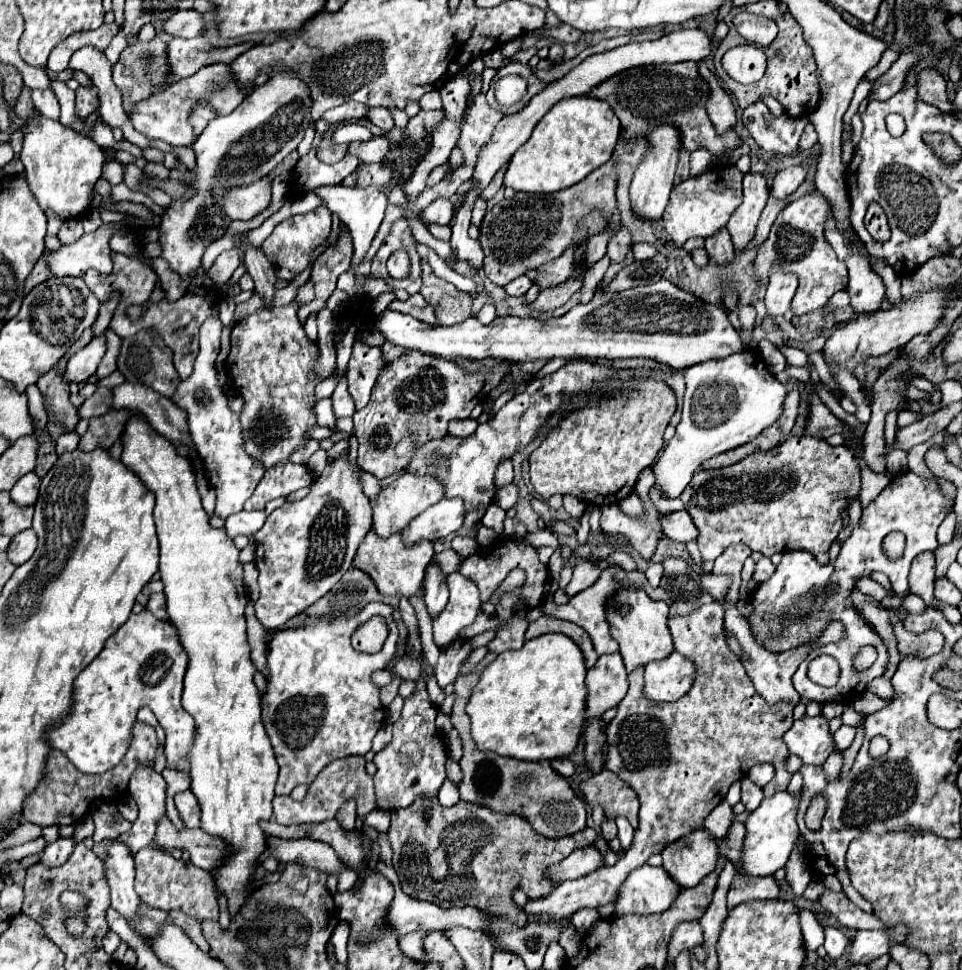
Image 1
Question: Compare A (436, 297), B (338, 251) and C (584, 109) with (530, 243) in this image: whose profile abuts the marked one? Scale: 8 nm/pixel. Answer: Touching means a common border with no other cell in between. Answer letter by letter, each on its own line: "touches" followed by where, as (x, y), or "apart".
A: apart
B: apart
C: touches (566, 188)

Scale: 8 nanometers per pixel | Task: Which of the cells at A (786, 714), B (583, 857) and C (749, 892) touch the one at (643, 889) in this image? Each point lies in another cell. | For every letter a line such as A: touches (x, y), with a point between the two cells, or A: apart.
A: touches (625, 879)
B: apart
C: apart

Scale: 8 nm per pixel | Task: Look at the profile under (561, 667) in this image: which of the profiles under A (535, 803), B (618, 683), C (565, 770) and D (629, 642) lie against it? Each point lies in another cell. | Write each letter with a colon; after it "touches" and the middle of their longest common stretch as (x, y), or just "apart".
A: touches (470, 730)
B: touches (585, 697)
C: touches (556, 758)
D: apart

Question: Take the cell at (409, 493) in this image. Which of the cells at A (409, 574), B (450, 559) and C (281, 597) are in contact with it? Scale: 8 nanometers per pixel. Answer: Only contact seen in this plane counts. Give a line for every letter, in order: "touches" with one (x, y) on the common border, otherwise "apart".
A: touches (383, 537)
B: apart
C: touches (371, 513)

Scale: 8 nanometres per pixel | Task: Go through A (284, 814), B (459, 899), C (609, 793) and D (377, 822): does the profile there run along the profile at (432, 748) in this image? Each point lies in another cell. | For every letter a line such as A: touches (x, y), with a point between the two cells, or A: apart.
A: touches (374, 792)
B: touches (414, 801)
C: apart
D: touches (383, 809)

